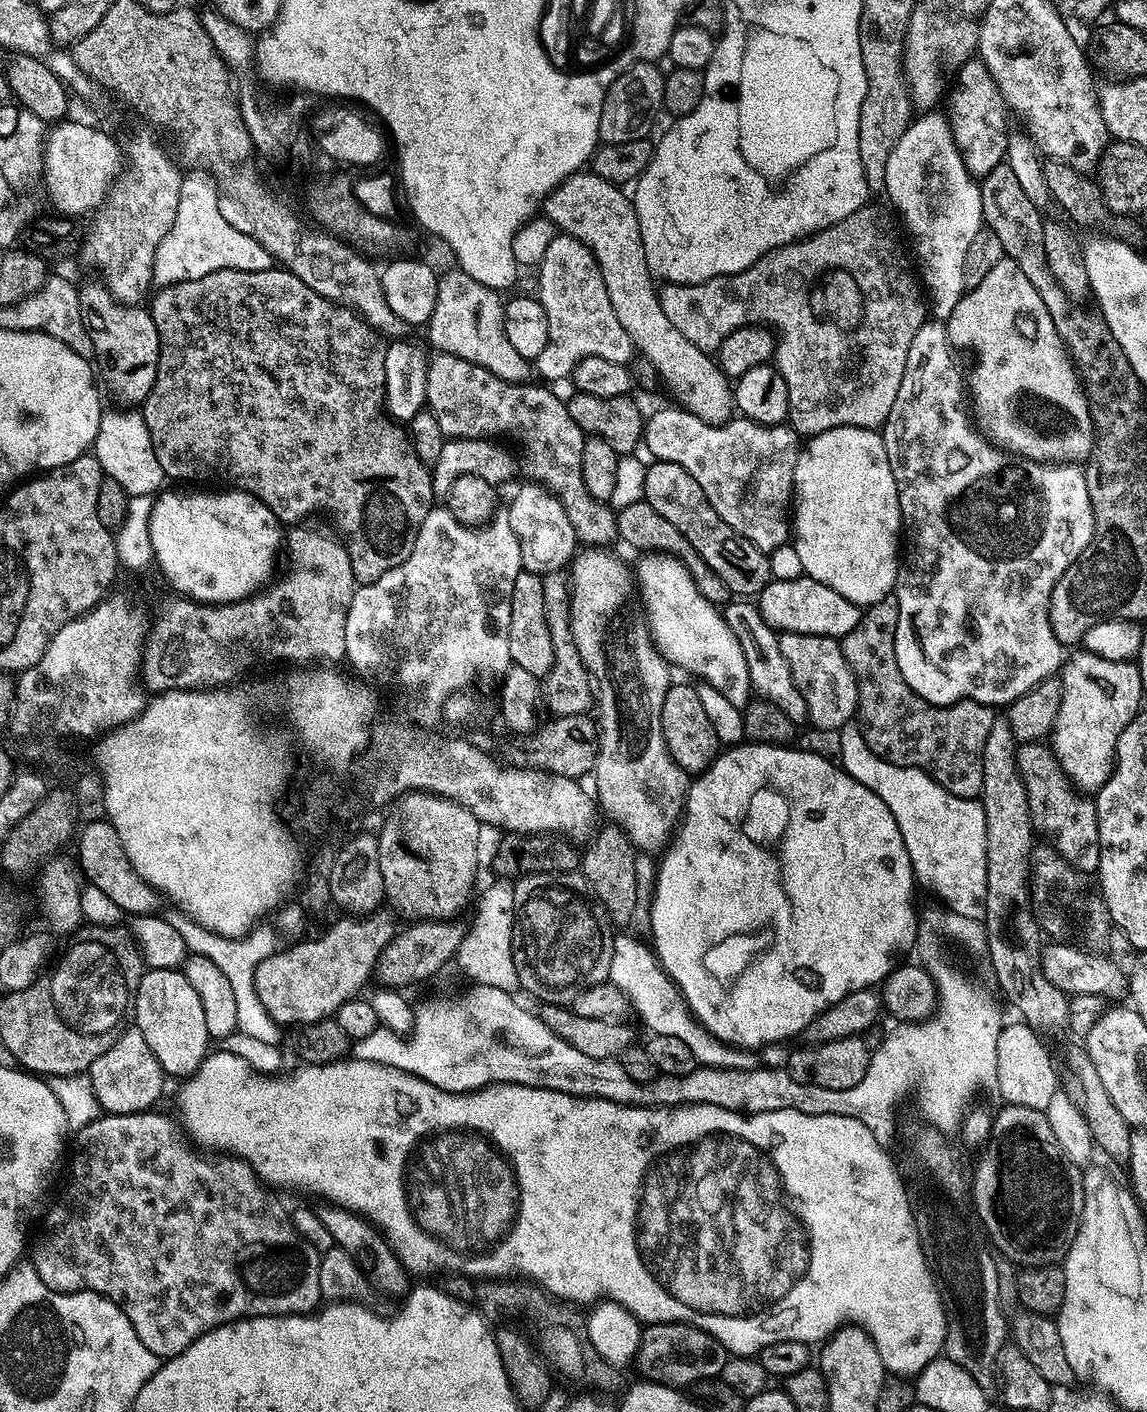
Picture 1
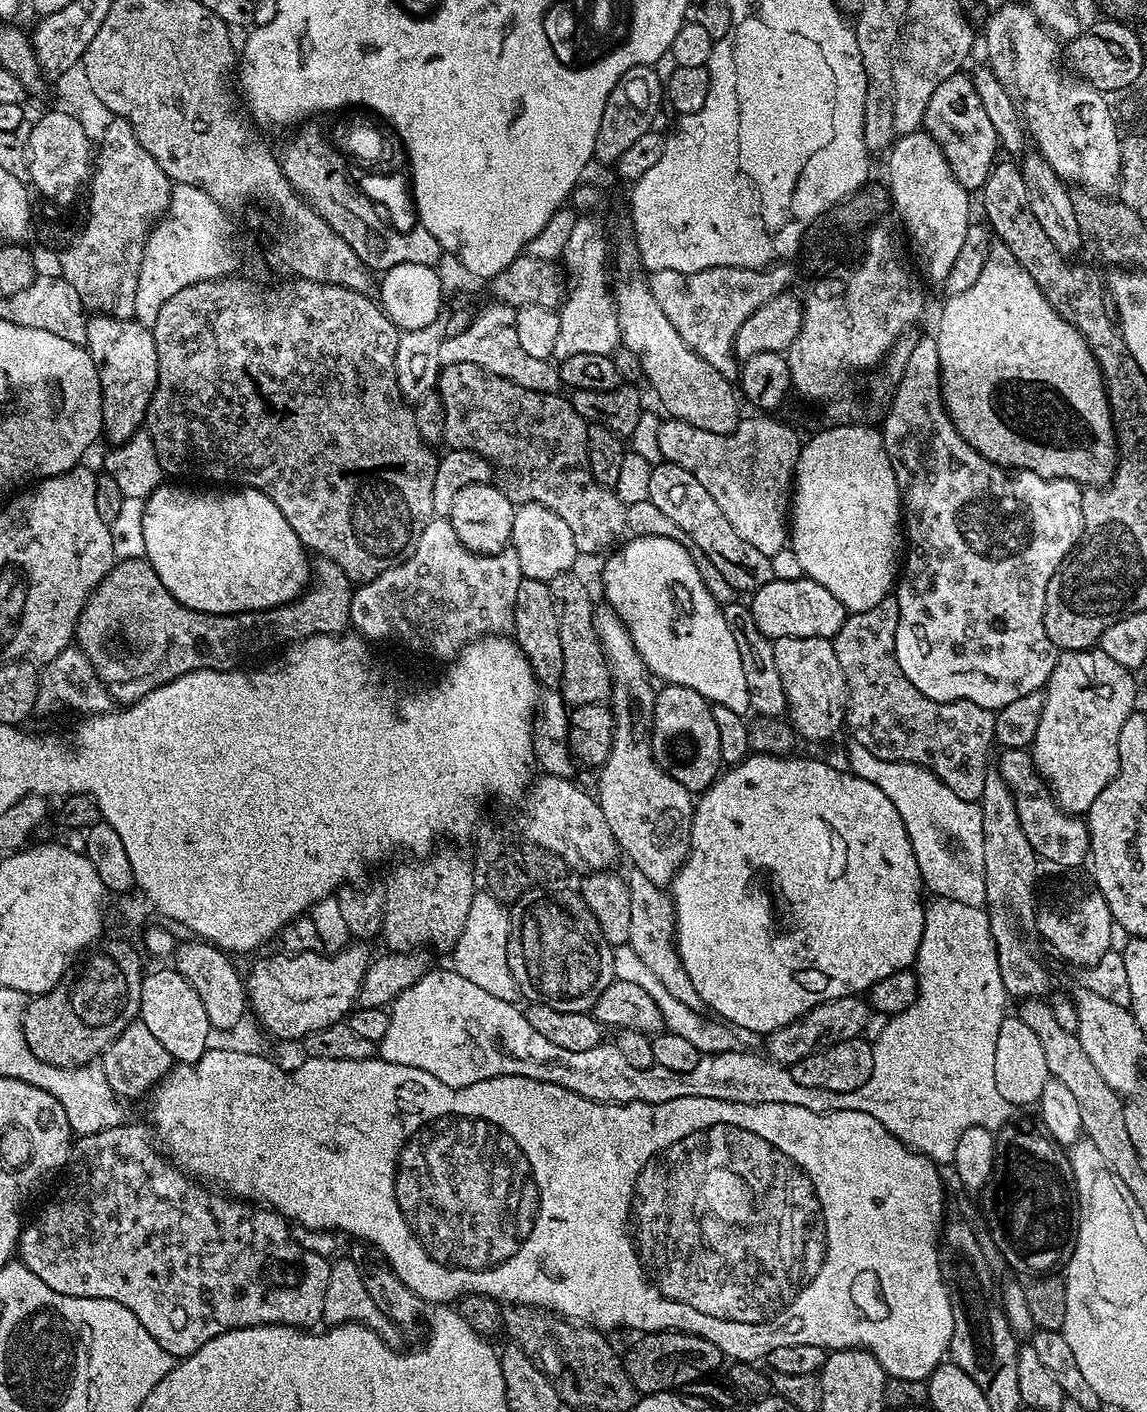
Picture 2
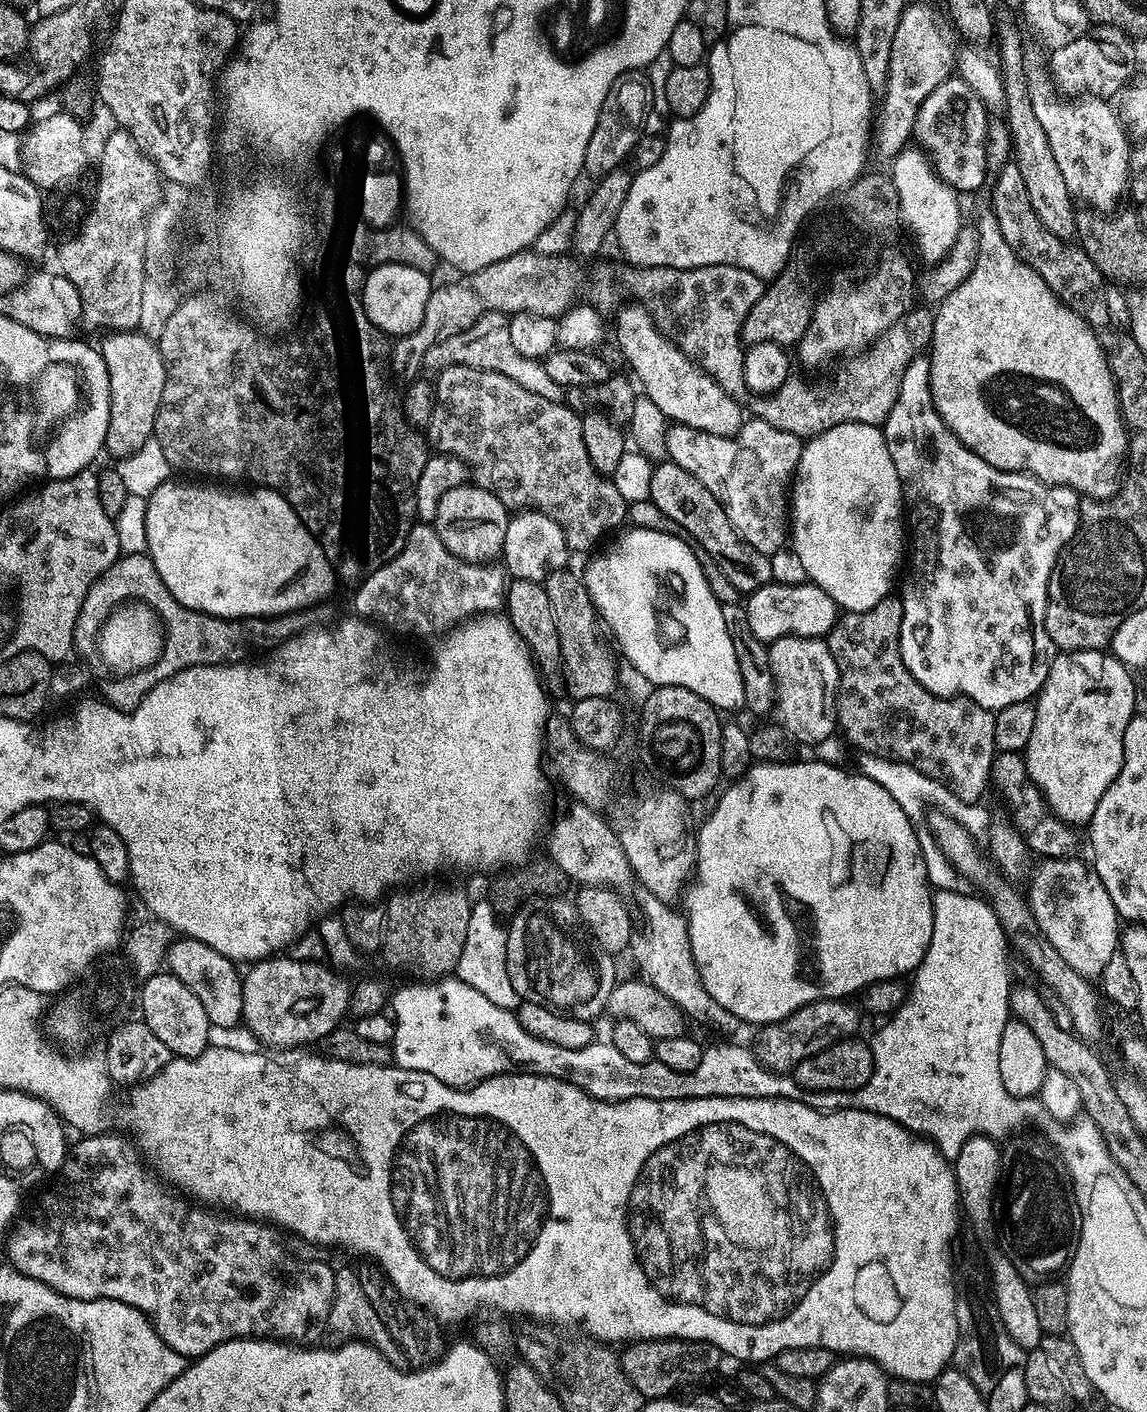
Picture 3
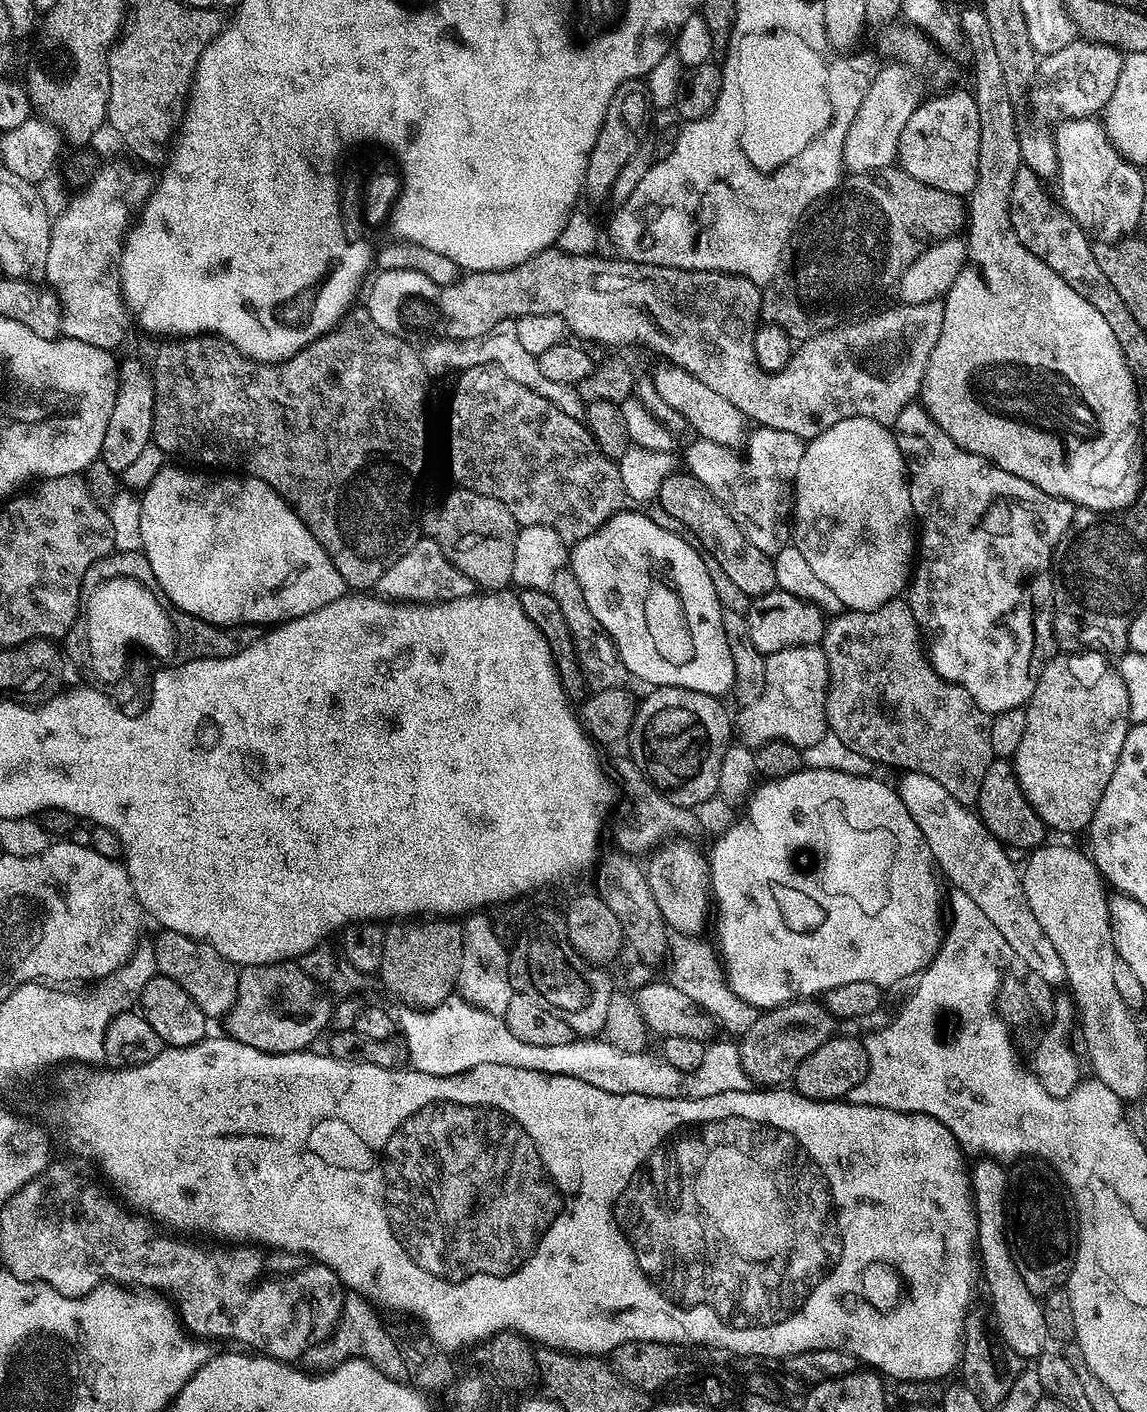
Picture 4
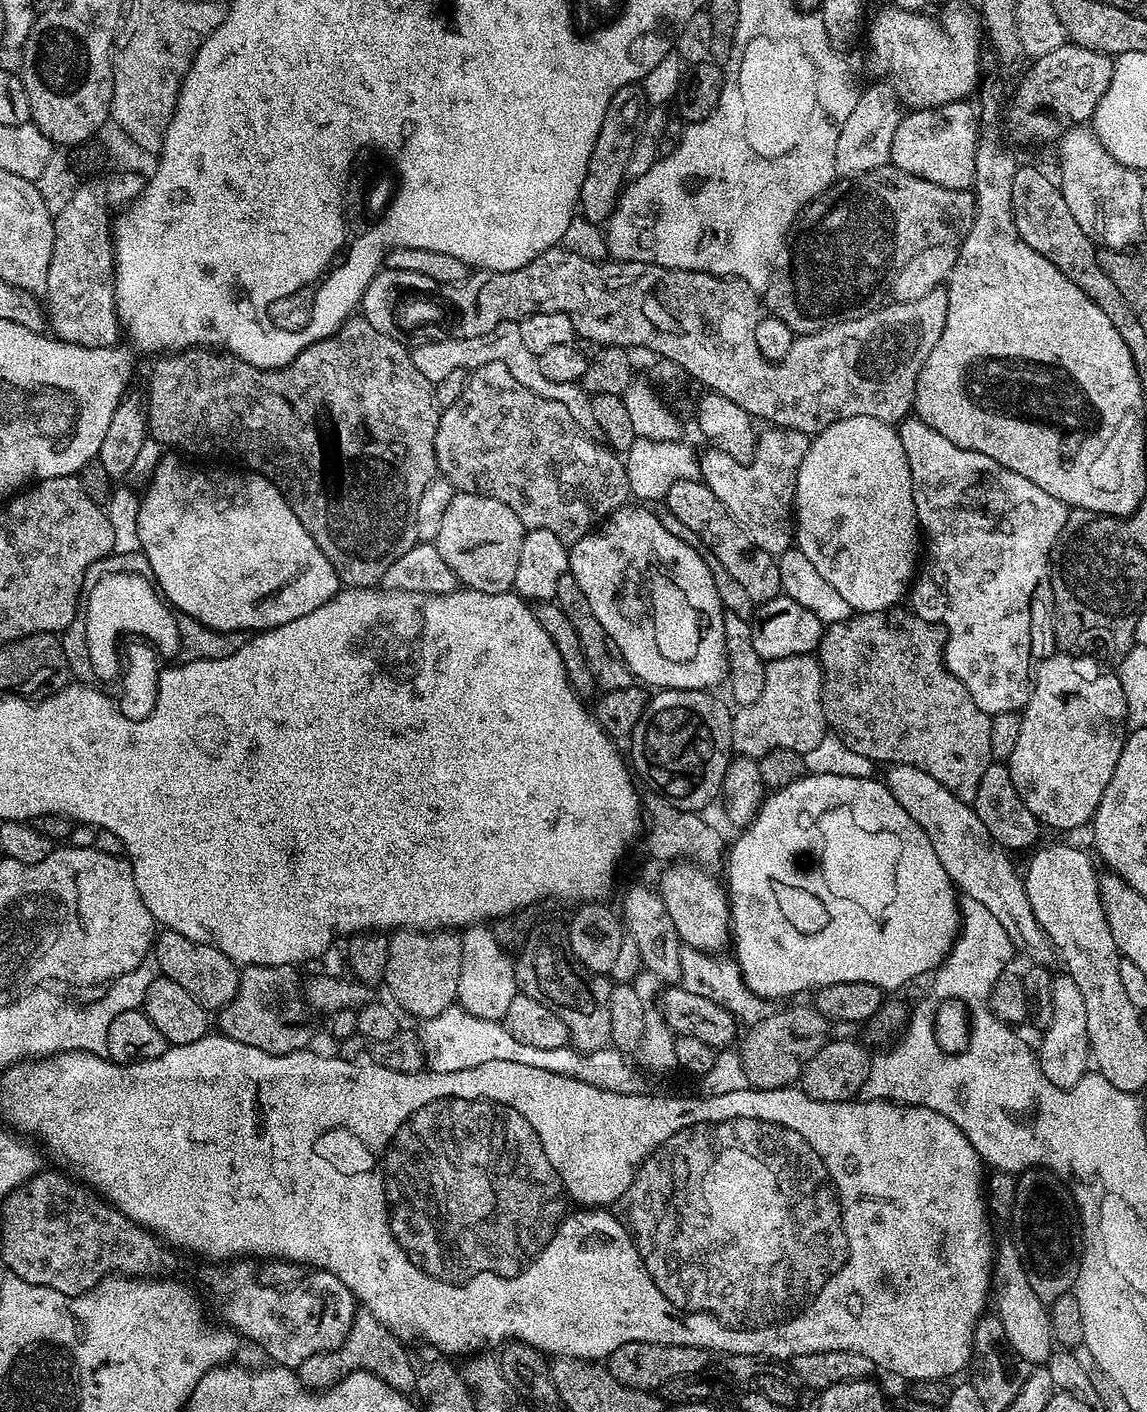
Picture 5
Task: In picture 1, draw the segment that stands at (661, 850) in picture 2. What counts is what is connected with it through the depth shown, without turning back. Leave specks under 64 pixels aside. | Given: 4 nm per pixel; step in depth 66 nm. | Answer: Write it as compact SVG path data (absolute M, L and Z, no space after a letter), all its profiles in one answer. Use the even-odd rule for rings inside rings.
M584 550L573 559L570 565L570 583L572 585L572 640L576 644L576 652L583 658L585 667L596 679L596 692L594 691L594 704L598 709L600 707L600 716L598 715L598 739L599 748L597 750L596 766L594 779L596 778L596 792L594 791L594 800L598 805L599 811L609 816L611 823L619 828L625 836L631 840L633 849L641 853L656 854L669 847L674 833L684 814L684 803L688 801L688 786L690 783L689 773L684 772L670 758L668 747L662 734L662 702L666 702L666 690L670 686L668 672L670 665L659 652L656 651L656 645L653 644L651 636L648 635L647 623L638 611L634 603L634 580L630 575L630 568L623 564L616 556L611 556L608 550Z

